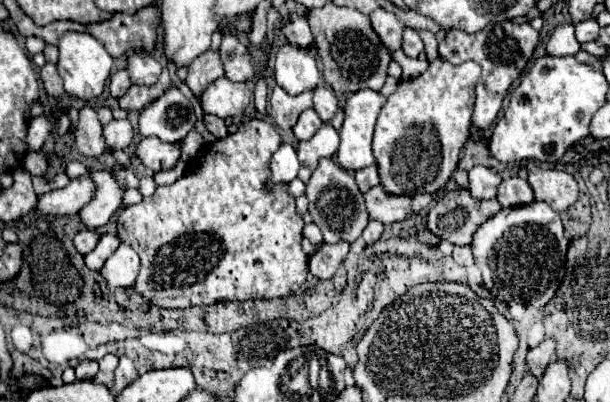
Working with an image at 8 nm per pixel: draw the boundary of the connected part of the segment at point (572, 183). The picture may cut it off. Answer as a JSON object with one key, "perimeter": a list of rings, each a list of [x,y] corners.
{"perimeter":[[[539,169],[529,173],[529,185],[535,199],[549,203],[557,213],[567,211],[579,197],[575,177],[559,169]]]}

